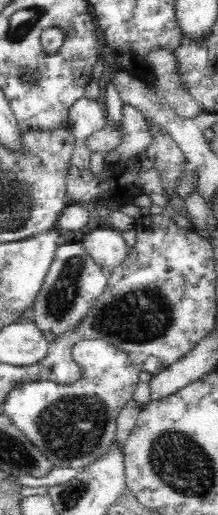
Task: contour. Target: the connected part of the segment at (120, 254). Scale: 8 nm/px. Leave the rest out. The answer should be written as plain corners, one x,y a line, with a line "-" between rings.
100,225
93,230
85,230
82,244
96,263
110,271
127,258
127,247
122,230
109,225

